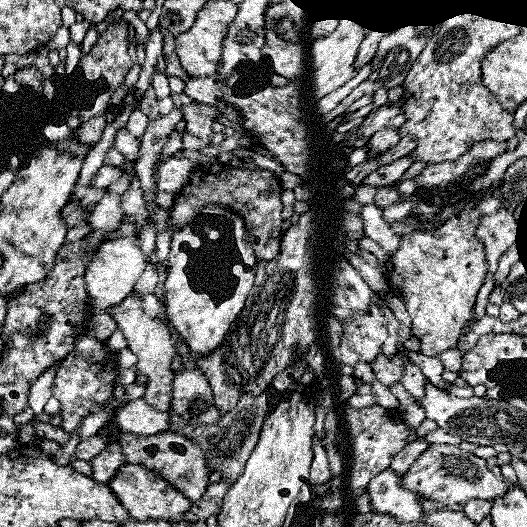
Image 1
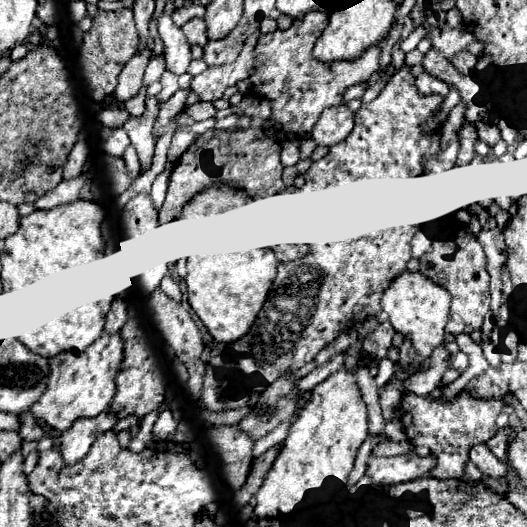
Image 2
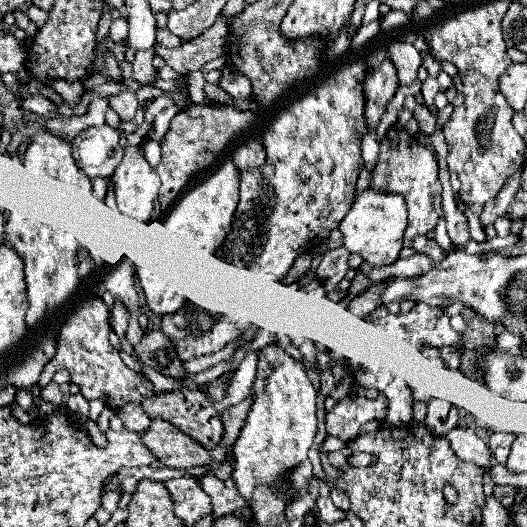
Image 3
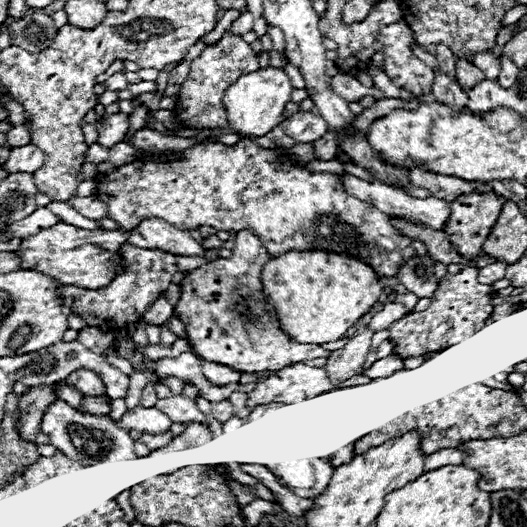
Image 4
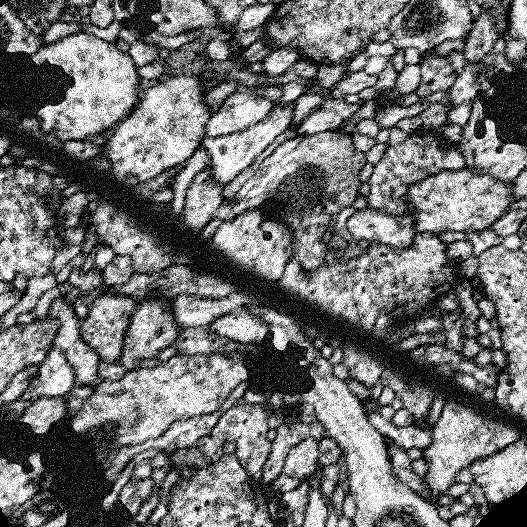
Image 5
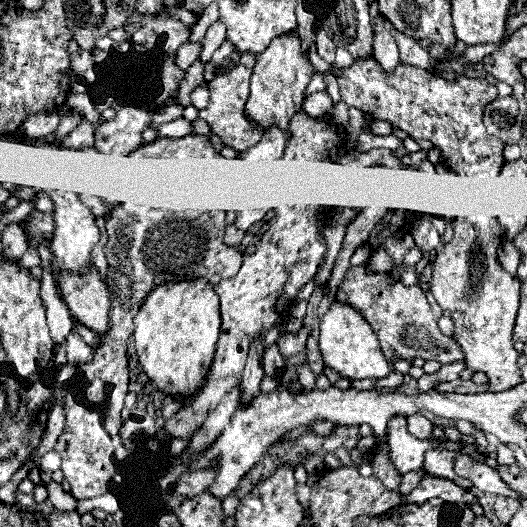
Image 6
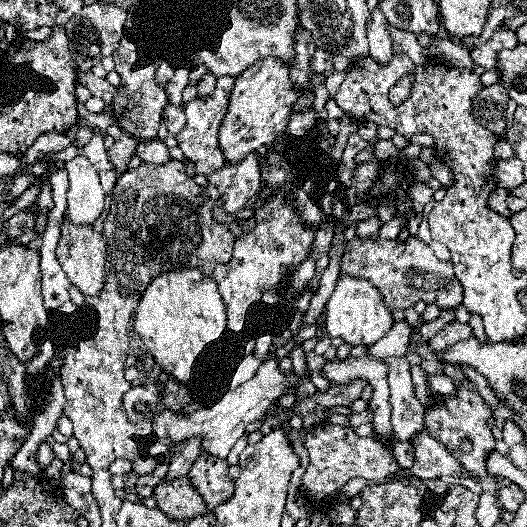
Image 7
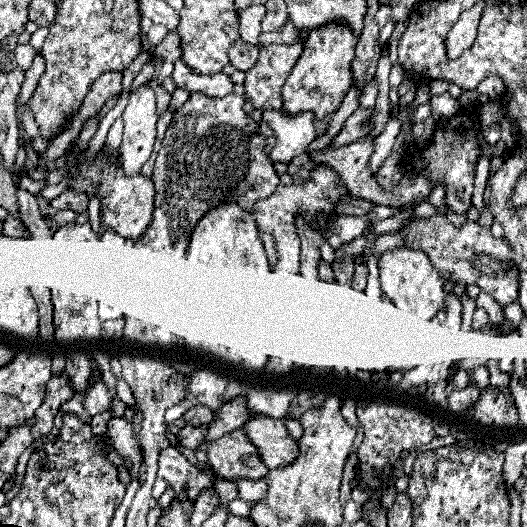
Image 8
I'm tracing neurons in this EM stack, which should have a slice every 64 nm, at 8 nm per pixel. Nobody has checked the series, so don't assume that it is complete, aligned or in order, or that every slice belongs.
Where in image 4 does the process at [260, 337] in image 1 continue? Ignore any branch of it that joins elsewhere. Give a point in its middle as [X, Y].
[239, 185]

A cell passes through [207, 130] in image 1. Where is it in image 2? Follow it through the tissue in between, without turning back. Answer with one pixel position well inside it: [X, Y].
[211, 84]

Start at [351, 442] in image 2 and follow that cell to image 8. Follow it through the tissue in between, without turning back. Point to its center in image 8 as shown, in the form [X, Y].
[302, 522]

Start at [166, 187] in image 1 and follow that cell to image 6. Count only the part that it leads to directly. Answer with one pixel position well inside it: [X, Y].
[119, 138]

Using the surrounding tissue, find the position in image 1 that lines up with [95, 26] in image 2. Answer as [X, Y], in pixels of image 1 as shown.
[89, 47]

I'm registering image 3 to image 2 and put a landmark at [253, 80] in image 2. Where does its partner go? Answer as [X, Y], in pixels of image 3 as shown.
[233, 55]

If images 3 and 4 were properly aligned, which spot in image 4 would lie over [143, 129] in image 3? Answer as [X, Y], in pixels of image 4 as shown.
[240, 388]

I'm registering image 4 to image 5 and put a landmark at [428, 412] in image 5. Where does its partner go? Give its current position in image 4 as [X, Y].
[222, 25]

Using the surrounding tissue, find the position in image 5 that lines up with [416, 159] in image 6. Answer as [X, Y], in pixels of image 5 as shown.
[480, 348]

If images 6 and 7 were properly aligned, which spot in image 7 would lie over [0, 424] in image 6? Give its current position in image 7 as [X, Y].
[7, 388]

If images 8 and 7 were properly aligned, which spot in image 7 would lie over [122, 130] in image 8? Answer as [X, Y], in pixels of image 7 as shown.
[65, 179]

